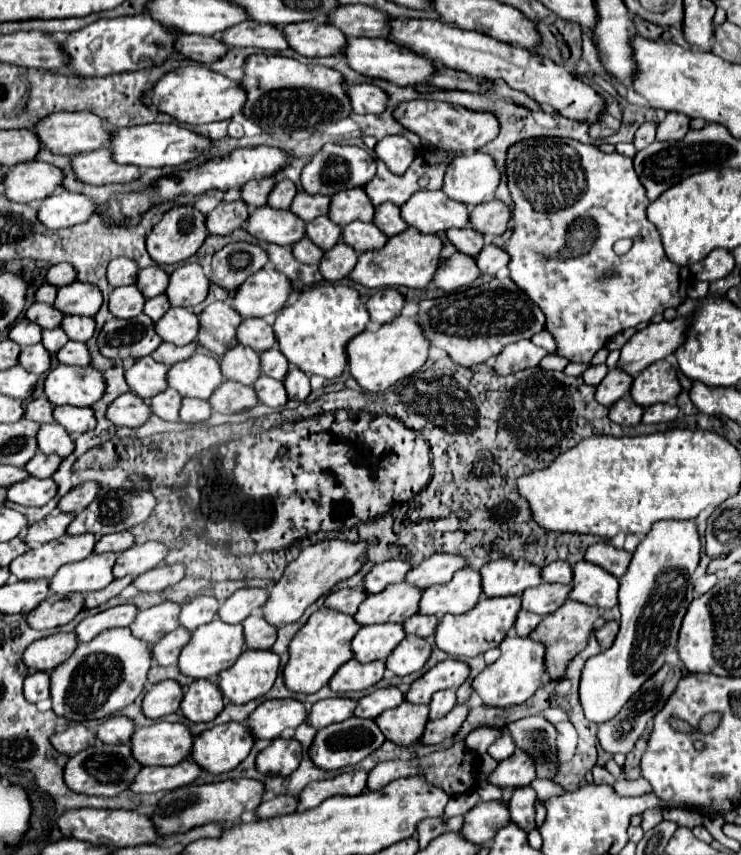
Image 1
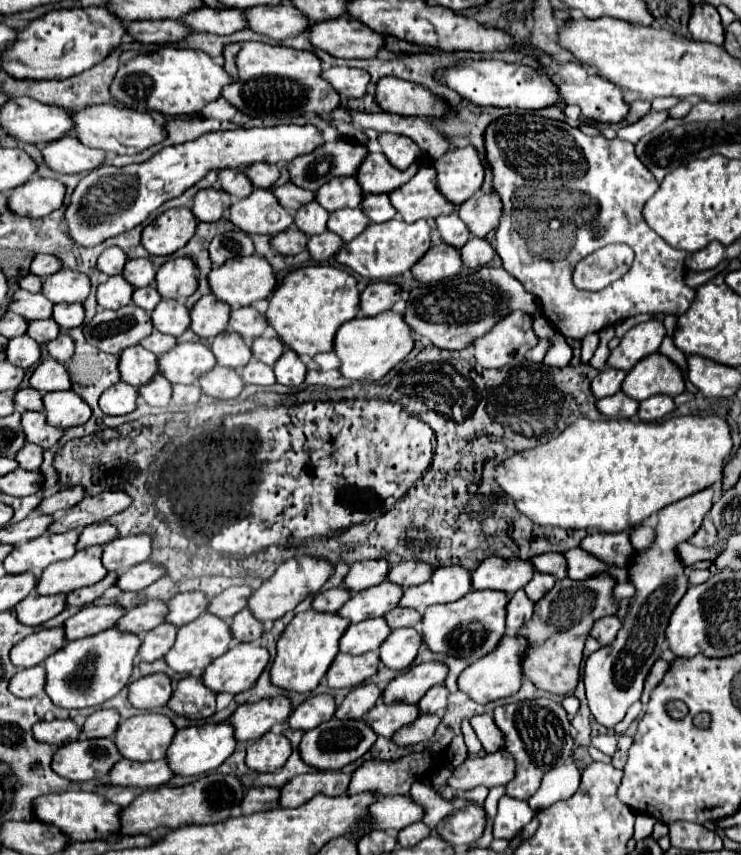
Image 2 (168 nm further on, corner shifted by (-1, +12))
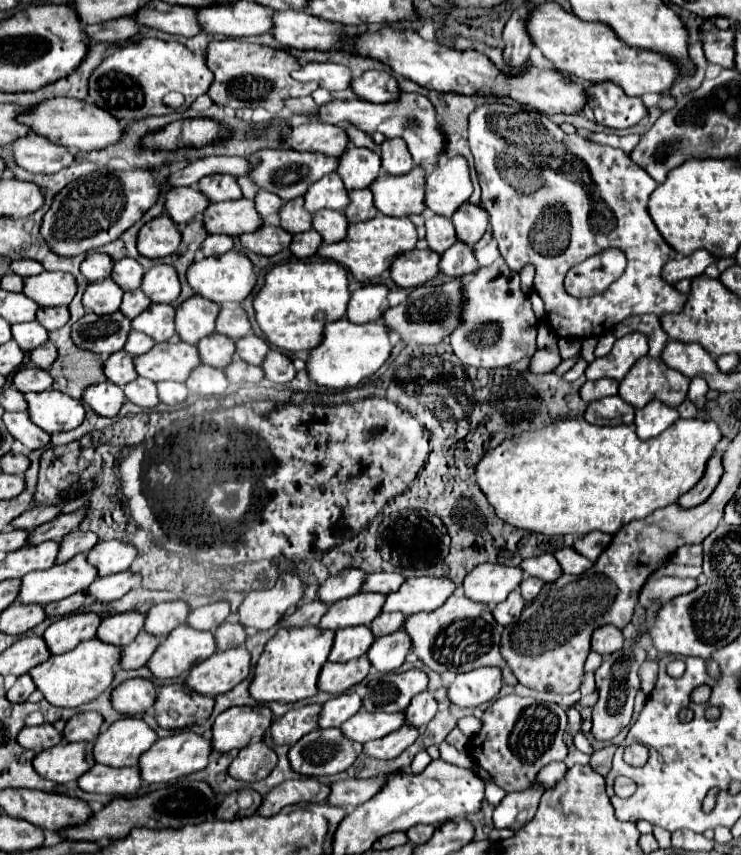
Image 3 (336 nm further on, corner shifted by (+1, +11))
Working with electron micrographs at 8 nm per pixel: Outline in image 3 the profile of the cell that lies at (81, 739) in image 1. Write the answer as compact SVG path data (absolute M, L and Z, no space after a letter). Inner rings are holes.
M44 723L44 725L38 725L38 727L24 727L18 733L18 741L26 749L42 751L42 749L50 749L54 745L60 745L62 743L62 733L54 725Z

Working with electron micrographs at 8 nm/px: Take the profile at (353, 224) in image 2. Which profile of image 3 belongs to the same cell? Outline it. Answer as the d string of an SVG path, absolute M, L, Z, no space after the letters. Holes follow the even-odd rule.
M320 209L314 215L312 221L312 229L316 229L324 243L336 243L336 241L344 241L346 233L348 233L348 219L342 211L332 211L332 209Z

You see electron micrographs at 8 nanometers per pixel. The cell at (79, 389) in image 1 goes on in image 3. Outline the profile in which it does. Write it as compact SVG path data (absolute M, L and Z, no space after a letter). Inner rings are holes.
M24 367L14 375L14 387L22 393L40 393L52 387L52 375L40 367Z

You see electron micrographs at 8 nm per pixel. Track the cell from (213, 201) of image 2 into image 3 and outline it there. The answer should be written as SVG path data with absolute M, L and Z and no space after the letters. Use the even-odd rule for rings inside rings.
M172 187L166 191L166 213L174 223L186 225L210 205L208 197L196 187Z

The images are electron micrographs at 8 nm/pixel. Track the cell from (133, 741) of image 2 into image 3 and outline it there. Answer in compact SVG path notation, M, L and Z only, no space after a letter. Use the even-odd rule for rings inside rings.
M124 717L112 723L100 737L94 741L96 763L110 767L138 765L140 755L148 751L158 741L154 729L148 727L146 721Z

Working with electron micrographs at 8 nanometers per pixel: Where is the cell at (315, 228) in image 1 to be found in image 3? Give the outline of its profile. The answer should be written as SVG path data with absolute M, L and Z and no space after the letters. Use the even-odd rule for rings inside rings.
M296 197L286 201L284 209L280 209L280 225L284 231L296 235L312 229L312 213L304 207L304 197Z

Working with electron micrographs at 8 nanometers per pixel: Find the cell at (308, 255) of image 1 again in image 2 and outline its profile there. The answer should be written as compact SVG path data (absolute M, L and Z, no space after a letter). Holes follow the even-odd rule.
M290 226L288 230L284 232L278 232L270 238L270 246L278 252L278 254L298 254L306 248L306 242L308 242L308 236L304 232L298 232L298 228Z

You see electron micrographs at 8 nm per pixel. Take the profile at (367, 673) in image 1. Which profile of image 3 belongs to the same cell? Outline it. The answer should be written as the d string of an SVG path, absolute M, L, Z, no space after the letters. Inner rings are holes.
M358 657L356 661L346 661L346 663L332 663L328 661L320 673L318 689L340 695L348 689L352 689L356 683L360 683L370 671L370 661L368 657Z

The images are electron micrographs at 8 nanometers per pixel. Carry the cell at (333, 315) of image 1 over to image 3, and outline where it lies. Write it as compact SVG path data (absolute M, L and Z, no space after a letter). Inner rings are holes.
M290 261L274 265L266 273L266 283L254 297L254 311L256 321L266 339L274 347L294 353L294 351L312 351L314 347L318 347L324 339L324 327L346 315L348 301L350 301L348 271L342 265L336 265L334 261Z

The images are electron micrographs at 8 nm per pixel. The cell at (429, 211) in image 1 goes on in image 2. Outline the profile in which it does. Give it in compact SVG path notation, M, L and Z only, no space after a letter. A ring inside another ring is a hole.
M422 164L418 172L388 194L396 212L400 212L404 222L416 222L420 218L436 218L442 214L452 214L454 206L446 202L436 190L436 170L428 164Z

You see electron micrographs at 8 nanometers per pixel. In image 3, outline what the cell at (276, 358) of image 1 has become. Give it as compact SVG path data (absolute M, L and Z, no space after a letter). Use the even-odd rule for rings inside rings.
M246 335L236 341L236 355L242 361L252 365L260 365L268 355L268 351L270 351L270 345L258 335Z

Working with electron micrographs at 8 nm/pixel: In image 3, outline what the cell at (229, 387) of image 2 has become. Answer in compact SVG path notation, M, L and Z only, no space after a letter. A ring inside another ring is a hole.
M200 365L198 369L194 369L192 377L188 377L186 381L186 387L192 393L204 395L204 397L222 397L228 385L230 381L224 375L224 371L208 365Z

